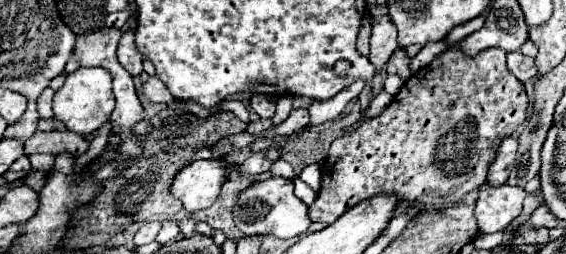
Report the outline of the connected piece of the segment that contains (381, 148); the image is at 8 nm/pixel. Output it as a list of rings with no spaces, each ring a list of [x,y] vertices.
[[[455,43],[427,67],[411,75],[381,115],[365,119],[355,131],[337,137],[323,165],[321,189],[309,207],[311,221],[325,225],[335,223],[351,207],[383,193],[393,193],[401,207],[413,207],[417,215],[431,209],[441,211],[445,205],[461,201],[469,191],[479,189],[487,181],[487,169],[495,157],[495,149],[527,117],[525,89],[519,79],[509,73],[505,55],[503,49],[493,47],[469,57],[459,43]]]

